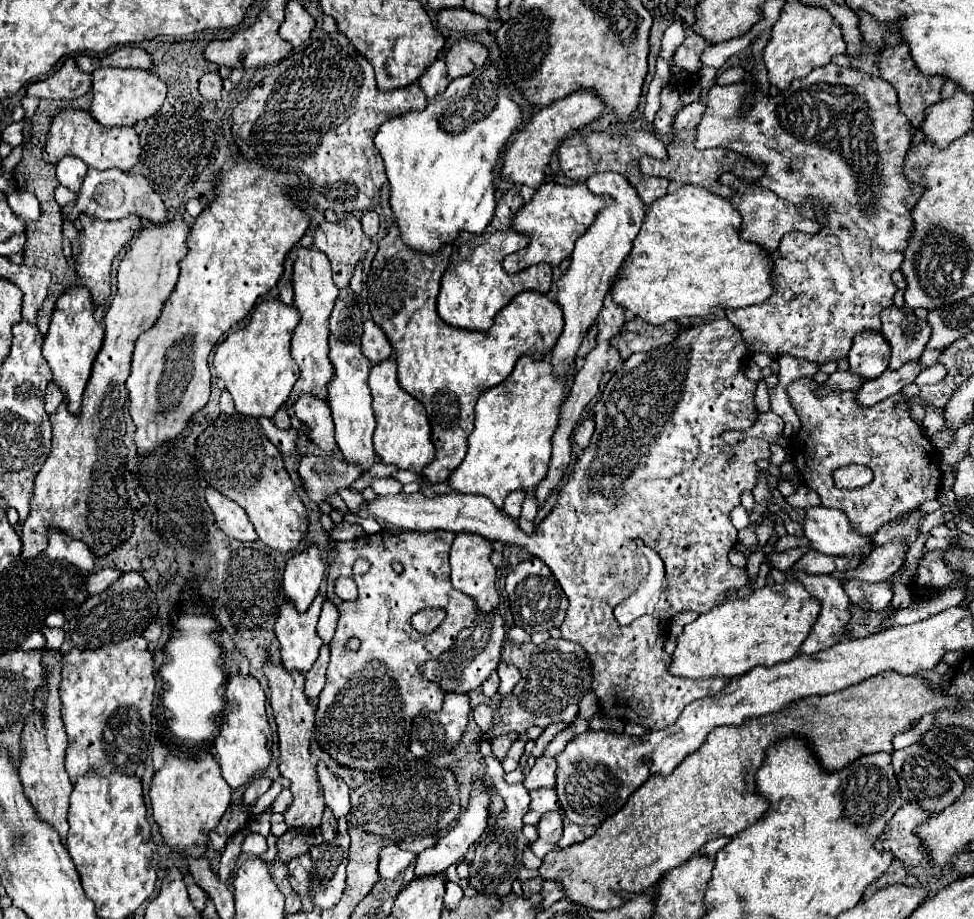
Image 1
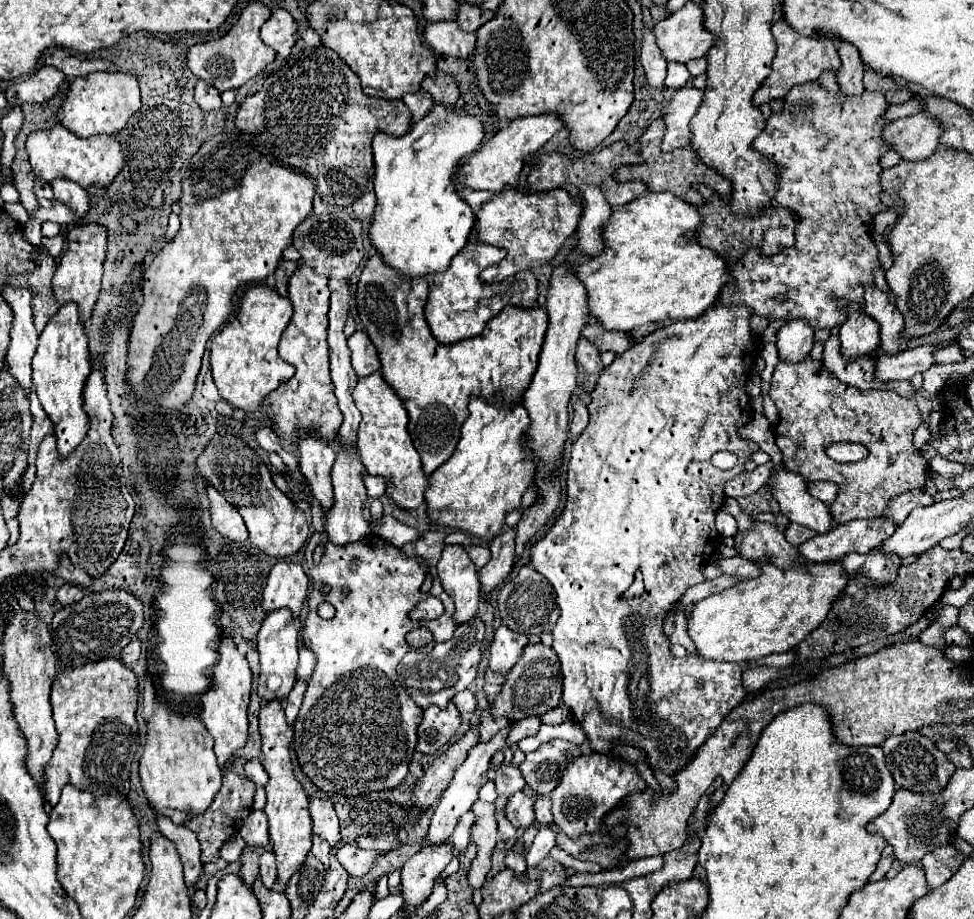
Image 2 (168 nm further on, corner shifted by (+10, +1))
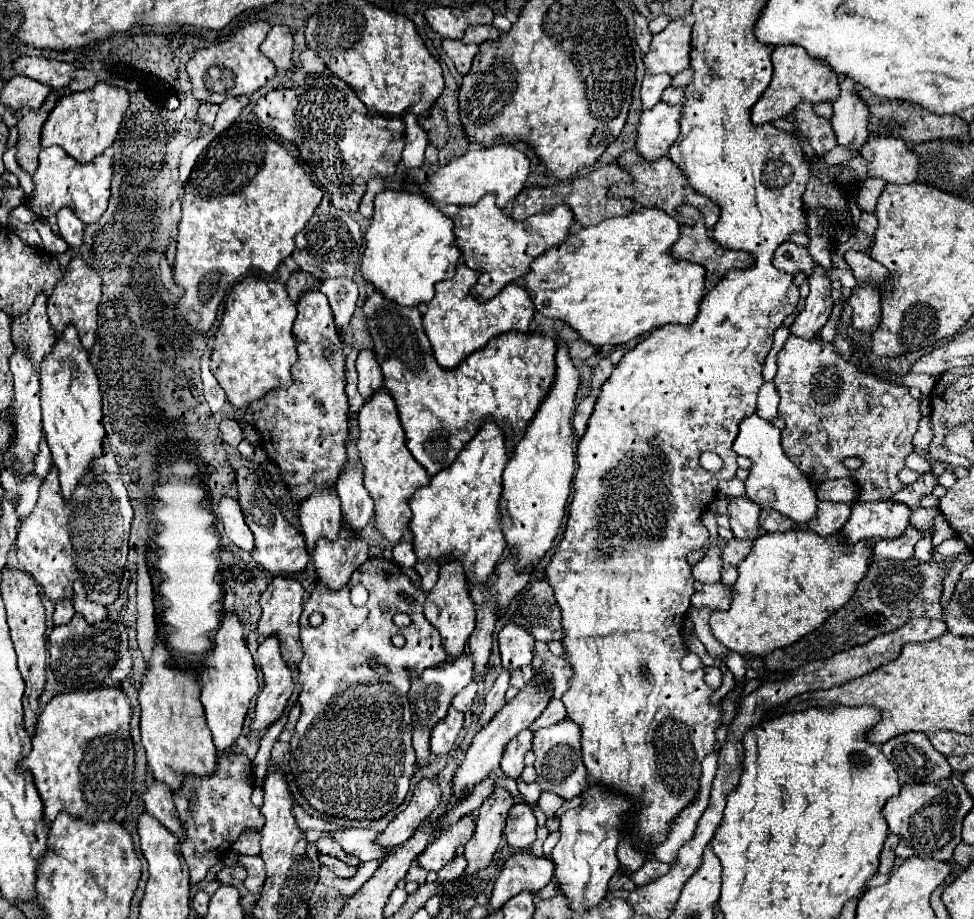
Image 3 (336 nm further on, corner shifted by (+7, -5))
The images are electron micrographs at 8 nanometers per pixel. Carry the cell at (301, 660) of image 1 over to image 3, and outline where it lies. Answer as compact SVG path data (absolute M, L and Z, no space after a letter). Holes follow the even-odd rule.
M265 638L259 644L257 650L259 666L263 672L263 690L257 698L255 716L249 724L251 732L257 734L261 730L267 730L273 722L277 722L287 706L289 696L293 694L293 676L287 668L287 664L281 660L277 638Z

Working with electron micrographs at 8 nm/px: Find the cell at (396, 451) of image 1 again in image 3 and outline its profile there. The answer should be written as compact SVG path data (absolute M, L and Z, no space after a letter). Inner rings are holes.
M387 390L377 392L373 400L365 402L359 412L359 430L361 436L357 440L357 450L363 462L363 484L375 502L375 528L385 536L385 540L399 542L411 520L409 496L413 496L417 488L429 484L429 474L407 450L403 426Z

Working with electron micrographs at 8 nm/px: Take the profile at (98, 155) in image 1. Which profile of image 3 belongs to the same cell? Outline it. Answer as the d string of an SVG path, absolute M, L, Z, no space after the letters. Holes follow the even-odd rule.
M51 146L41 150L39 154L39 168L33 174L33 184L35 192L33 196L25 198L25 204L37 214L37 218L49 218L55 216L61 208L71 208L79 220L89 226L95 220L101 218L101 214L107 208L109 192L111 192L111 174L113 172L113 162L105 154L99 154L95 162L89 164L79 164L63 148Z

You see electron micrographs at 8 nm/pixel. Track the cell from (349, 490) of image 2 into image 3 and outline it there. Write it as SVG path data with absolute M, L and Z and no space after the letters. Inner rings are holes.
M341 530L337 544L325 544L325 540L319 540L313 552L315 580L333 592L347 586L351 574L369 560L369 546L363 536L353 536L351 542L347 538L349 532Z

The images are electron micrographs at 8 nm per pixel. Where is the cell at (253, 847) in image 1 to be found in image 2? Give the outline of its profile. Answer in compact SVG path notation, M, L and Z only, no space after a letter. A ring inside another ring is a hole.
M234 834L234 836L228 838L228 842L222 846L220 858L224 858L226 862L236 862L236 860L240 860L244 846L246 846L246 842L242 840L242 836L240 836L240 834Z

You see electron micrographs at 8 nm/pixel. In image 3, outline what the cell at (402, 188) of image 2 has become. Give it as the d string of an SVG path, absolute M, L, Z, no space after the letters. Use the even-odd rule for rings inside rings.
M417 186L407 188L409 192L385 190L375 198L375 212L369 228L365 230L365 252L359 270L363 272L363 278L371 282L375 290L381 292L387 300L393 300L401 306L419 306L433 298L437 282L449 280L455 274L461 252L453 244L453 220L441 216L439 208L425 200Z

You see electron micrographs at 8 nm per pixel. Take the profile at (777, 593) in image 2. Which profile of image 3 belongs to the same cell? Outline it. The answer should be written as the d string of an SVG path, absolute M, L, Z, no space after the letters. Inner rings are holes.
M807 528L803 530L789 530L789 532L773 532L773 534L763 534L761 538L753 540L753 546L751 546L751 552L737 564L737 580L733 584L733 596L731 596L731 606L729 610L725 612L711 612L711 630L713 634L717 636L717 640L721 640L729 650L733 652L749 652L749 654L755 654L755 656L765 656L769 652L773 652L775 648L785 648L785 646L791 646L793 642L797 642L799 638L803 638L805 634L813 632L815 628L819 628L833 612L837 612L841 606L845 606L849 602L849 596L855 594L857 590L857 584L859 580L863 580L863 576L867 574L867 566L869 566L869 560L871 560L871 542L869 540L861 540L859 544L851 544L847 542L847 538L837 532L837 534L831 534L831 536L819 536Z

